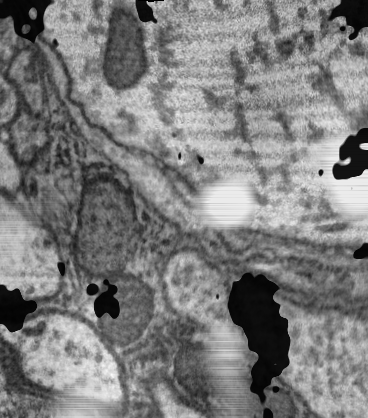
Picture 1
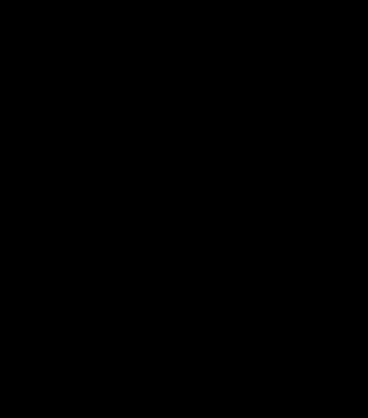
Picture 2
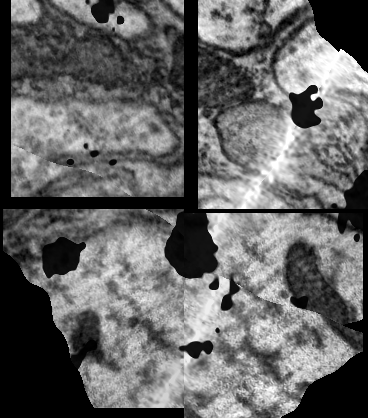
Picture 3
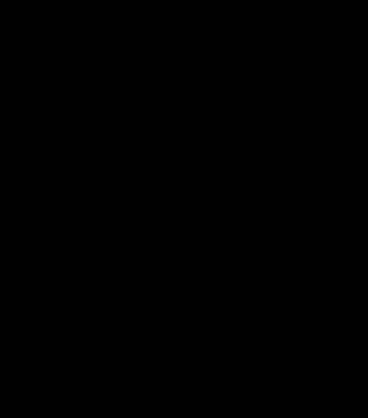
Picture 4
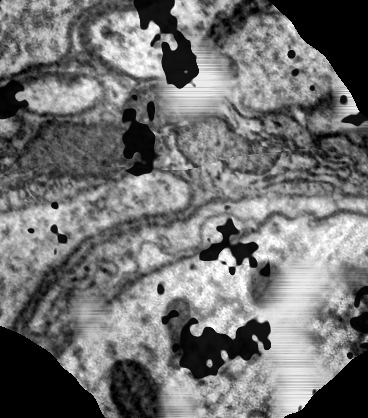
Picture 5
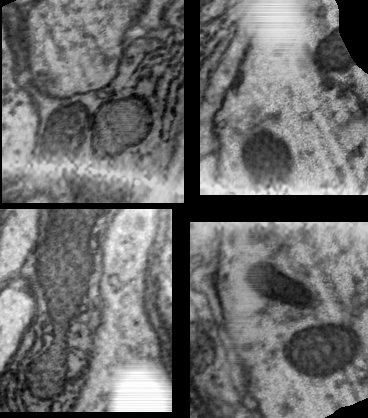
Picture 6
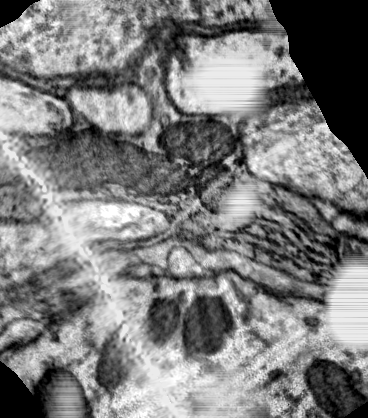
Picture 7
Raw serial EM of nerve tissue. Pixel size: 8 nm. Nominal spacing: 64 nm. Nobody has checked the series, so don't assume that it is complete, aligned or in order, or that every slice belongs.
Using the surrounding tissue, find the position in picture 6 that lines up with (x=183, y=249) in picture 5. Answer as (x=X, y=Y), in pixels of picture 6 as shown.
(x=206, y=246)

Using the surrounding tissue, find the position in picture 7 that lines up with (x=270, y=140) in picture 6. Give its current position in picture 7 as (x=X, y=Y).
(x=222, y=327)

